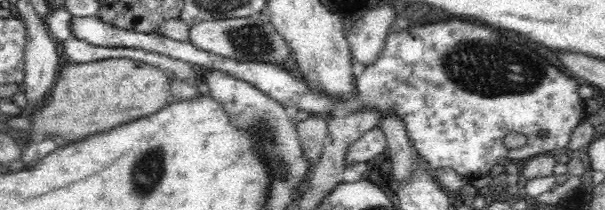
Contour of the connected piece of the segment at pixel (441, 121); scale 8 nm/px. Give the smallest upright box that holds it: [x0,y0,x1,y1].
[71,16,589,181]

